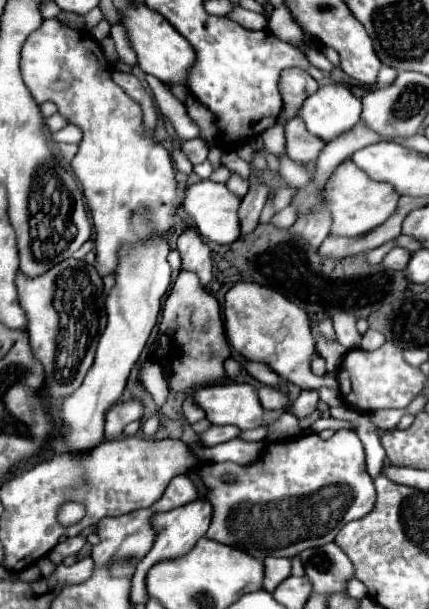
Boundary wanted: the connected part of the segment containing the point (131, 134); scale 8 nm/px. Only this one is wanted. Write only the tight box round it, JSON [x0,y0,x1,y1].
[22,18,178,276]

